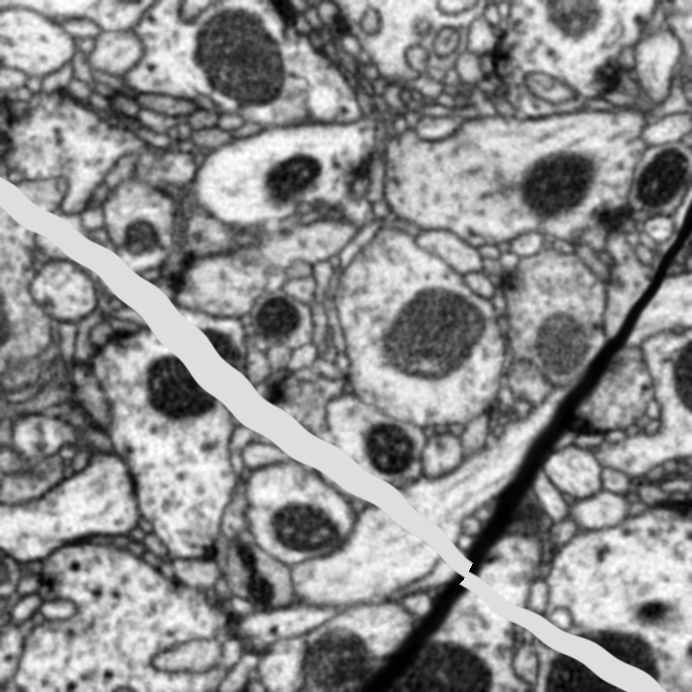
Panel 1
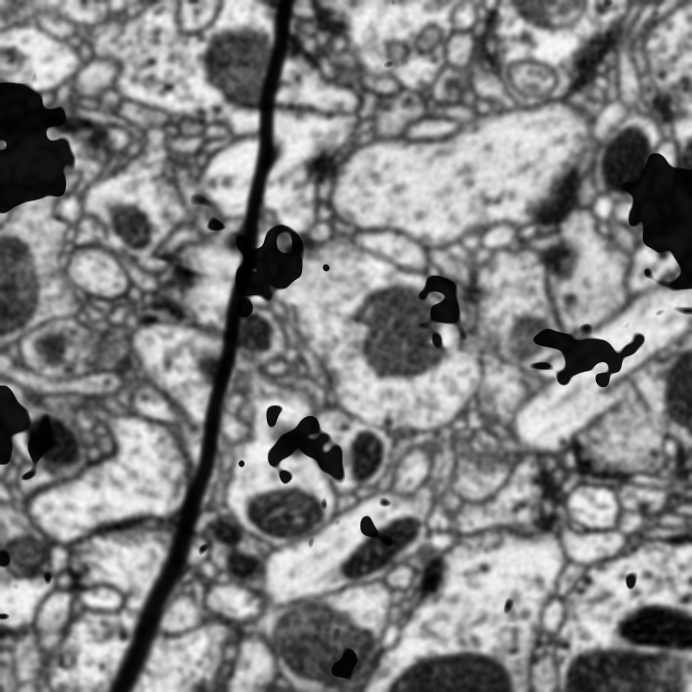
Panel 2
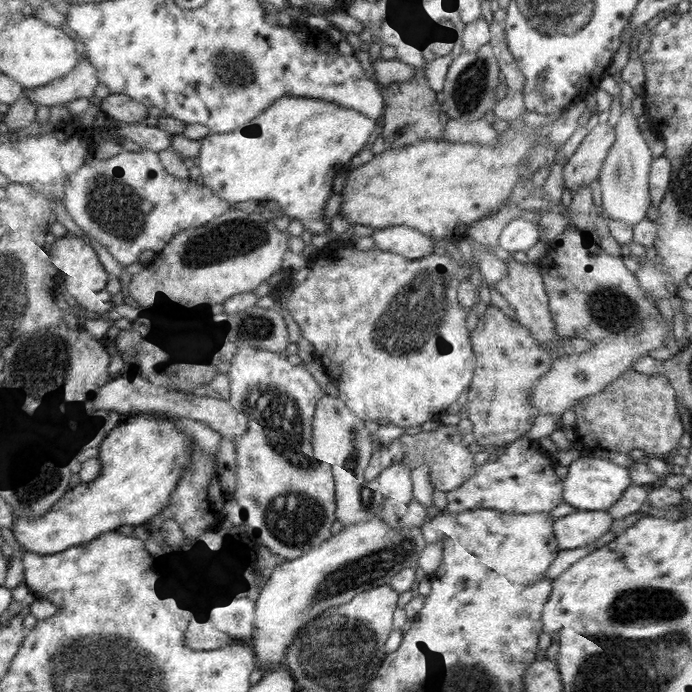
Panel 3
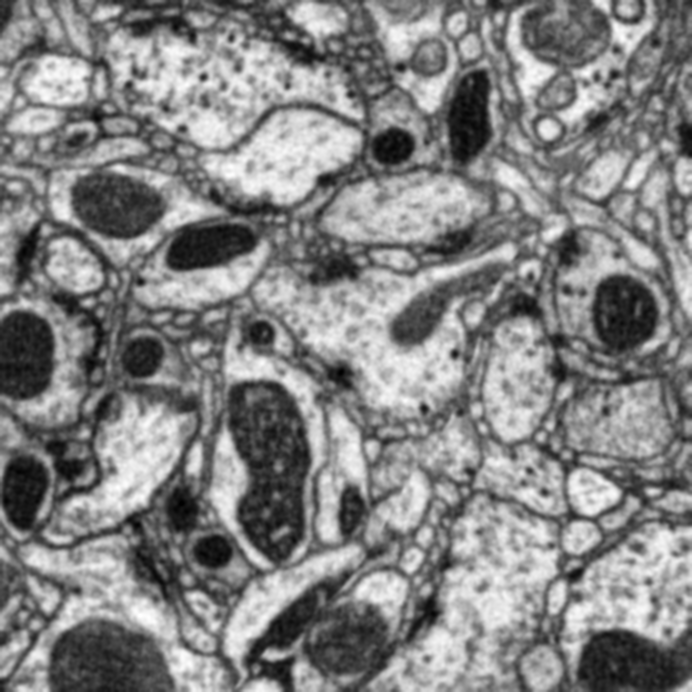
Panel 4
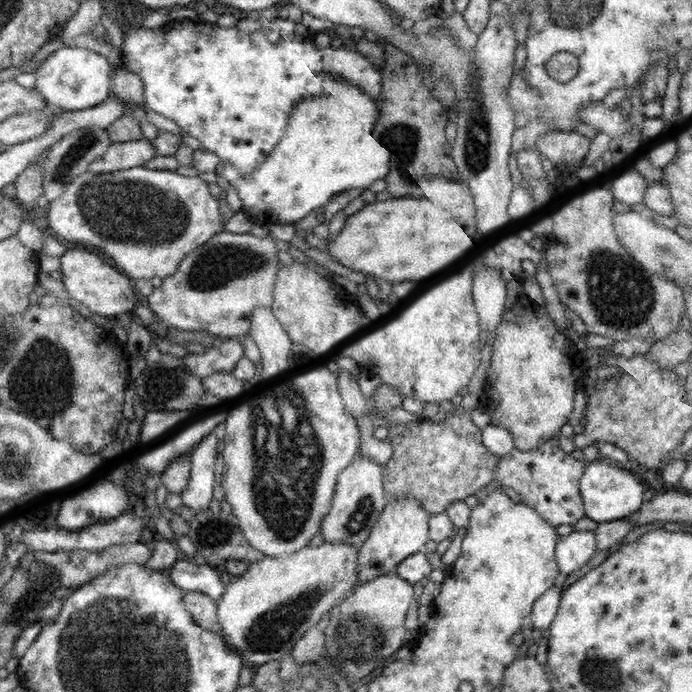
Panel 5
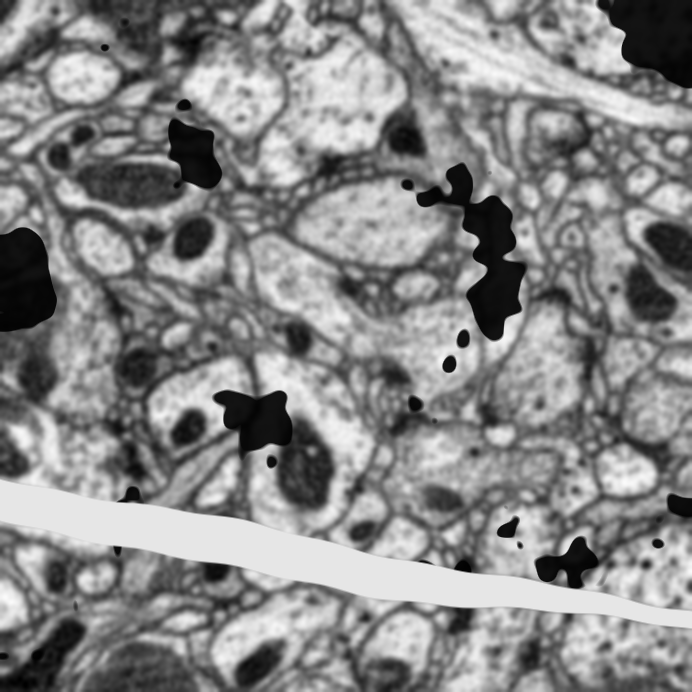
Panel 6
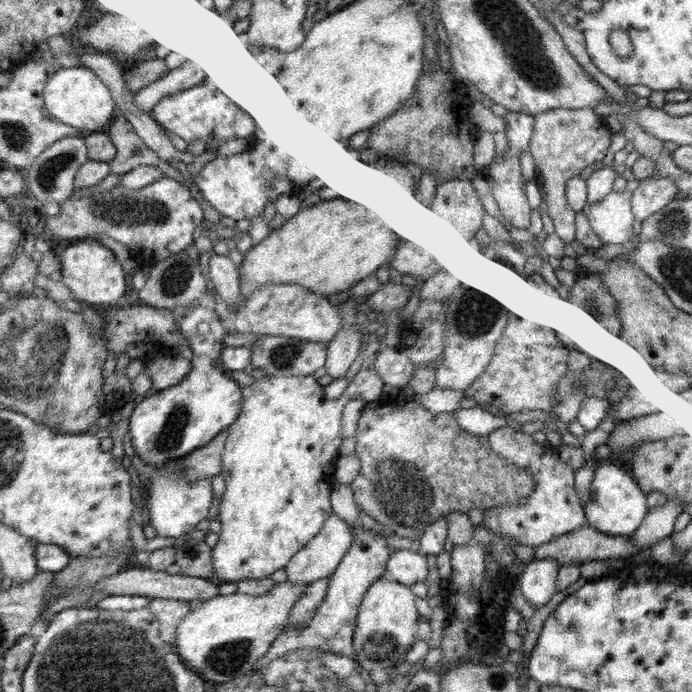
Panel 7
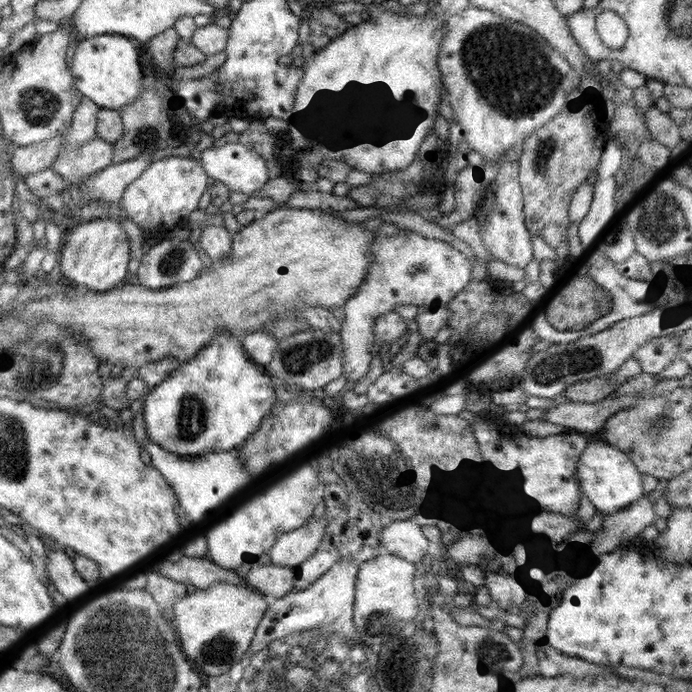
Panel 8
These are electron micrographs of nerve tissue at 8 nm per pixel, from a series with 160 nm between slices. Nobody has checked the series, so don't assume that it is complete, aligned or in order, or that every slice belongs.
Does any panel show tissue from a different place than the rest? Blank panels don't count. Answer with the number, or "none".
none

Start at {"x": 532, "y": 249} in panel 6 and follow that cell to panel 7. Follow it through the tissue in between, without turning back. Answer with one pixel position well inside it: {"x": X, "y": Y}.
{"x": 506, "y": 182}

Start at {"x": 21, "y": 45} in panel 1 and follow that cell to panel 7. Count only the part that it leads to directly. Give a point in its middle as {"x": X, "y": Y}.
{"x": 76, "y": 96}

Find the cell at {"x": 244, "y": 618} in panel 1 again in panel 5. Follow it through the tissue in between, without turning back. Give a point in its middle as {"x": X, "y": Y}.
{"x": 205, "y": 580}

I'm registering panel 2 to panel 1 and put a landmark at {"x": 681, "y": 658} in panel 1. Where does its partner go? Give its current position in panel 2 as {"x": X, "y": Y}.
{"x": 690, "y": 680}

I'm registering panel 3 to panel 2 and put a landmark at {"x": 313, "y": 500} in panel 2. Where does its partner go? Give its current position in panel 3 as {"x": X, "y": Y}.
{"x": 323, "y": 504}

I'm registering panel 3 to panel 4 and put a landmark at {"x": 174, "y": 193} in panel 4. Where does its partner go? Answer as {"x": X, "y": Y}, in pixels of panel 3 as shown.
{"x": 177, "y": 185}

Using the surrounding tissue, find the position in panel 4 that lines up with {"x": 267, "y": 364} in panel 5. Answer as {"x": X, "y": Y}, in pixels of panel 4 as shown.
{"x": 232, "y": 334}

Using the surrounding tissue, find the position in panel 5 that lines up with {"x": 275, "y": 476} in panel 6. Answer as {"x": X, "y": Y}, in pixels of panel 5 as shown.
{"x": 256, "y": 478}

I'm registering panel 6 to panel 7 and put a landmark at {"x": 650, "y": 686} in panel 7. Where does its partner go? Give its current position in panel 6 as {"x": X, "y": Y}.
{"x": 687, "y": 657}

